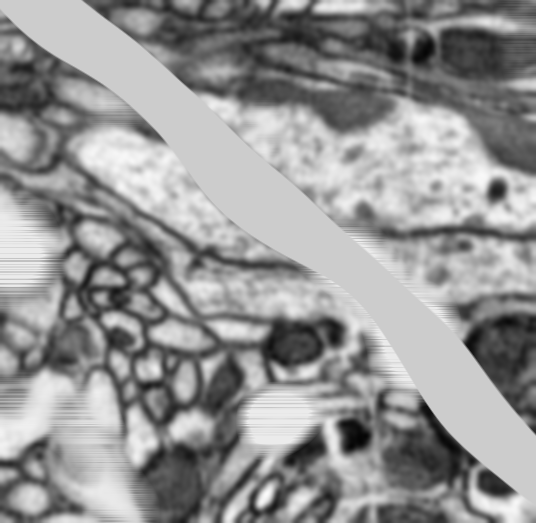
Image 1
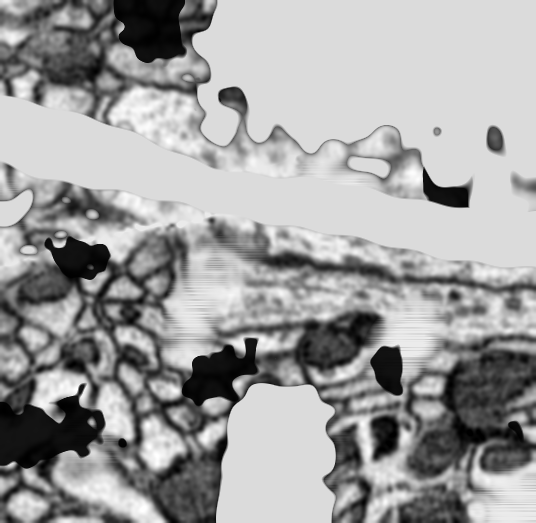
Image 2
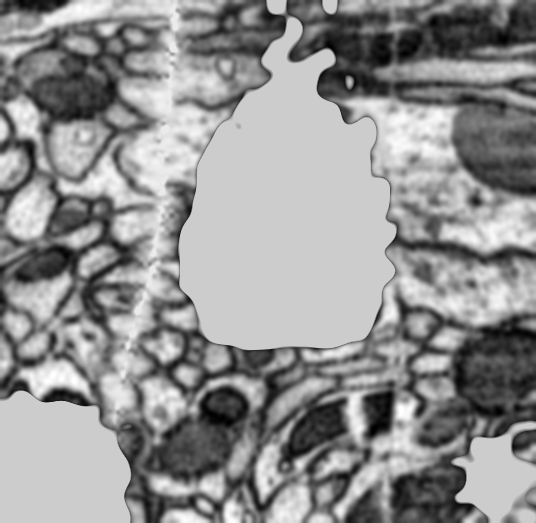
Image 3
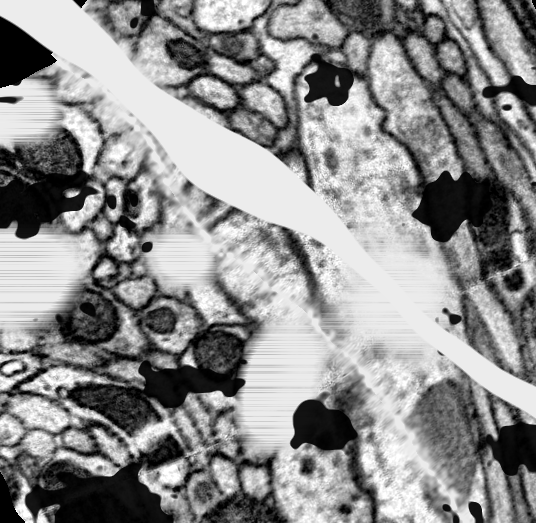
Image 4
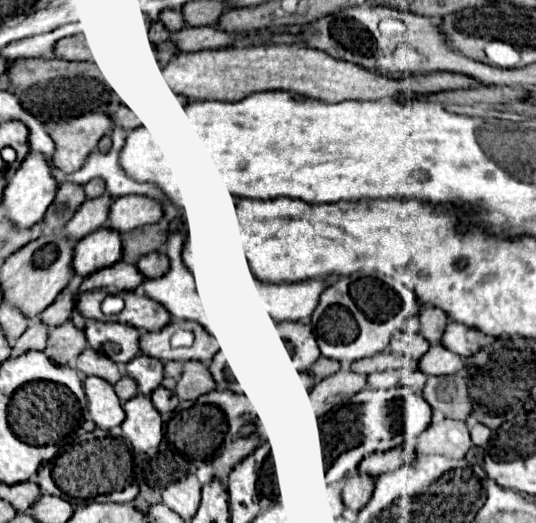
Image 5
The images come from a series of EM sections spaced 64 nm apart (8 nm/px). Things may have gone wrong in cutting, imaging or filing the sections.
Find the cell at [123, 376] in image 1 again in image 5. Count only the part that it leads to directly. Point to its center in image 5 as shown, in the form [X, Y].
[92, 363]

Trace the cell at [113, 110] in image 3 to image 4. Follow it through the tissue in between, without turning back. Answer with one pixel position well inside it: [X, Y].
[355, 49]

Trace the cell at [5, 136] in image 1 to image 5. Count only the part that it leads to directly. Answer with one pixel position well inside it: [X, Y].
[73, 141]

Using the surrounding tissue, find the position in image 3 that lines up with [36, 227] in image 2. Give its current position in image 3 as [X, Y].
[63, 195]

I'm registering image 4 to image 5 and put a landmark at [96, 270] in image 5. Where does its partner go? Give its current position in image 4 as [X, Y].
[208, 104]

